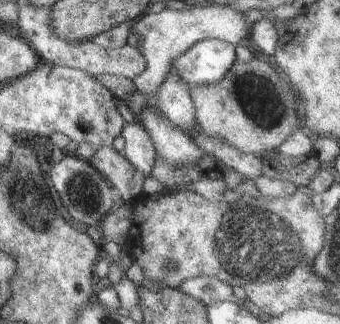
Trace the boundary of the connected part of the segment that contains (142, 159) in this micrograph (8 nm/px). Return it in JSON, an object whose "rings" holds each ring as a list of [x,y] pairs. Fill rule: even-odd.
{"rings":[[[126,121],[120,135],[125,142],[121,153],[146,177],[151,175],[157,153],[147,130],[139,122]]]}

